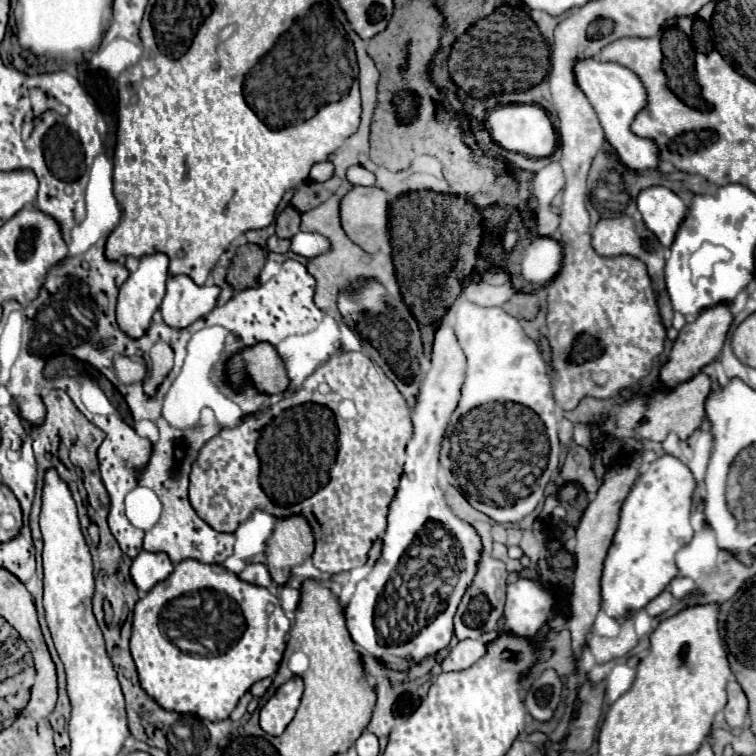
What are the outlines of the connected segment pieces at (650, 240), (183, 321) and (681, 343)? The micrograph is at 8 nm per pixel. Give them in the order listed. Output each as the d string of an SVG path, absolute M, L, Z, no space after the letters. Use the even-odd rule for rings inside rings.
M618 216L618 218L606 218L606 220L600 220L592 232L592 248L596 250L596 254L604 256L604 258L612 258L612 256L622 256L622 254L630 254L630 256L636 256L638 260L642 260L646 266L648 266L648 274L652 278L652 284L654 284L654 292L656 292L656 298L658 298L658 308L660 308L660 316L662 316L662 322L666 328L672 326L672 304L670 304L670 298L668 298L668 292L664 288L664 248L662 244L658 242L658 238L646 228L644 222L636 222L634 218L630 216Z
M188 276L170 278L160 306L164 322L170 328L188 328L188 324L206 316L216 306L218 292L220 290L210 282L196 286Z
M724 302L724 304L716 304L716 306L708 308L708 310L704 310L694 322L686 324L680 330L680 334L678 334L678 338L674 342L668 364L660 372L660 382L666 384L668 388L672 388L678 382L684 382L684 380L692 378L694 374L698 374L702 366L710 364L720 354L732 320L734 320L734 316L732 316L732 310L730 310L730 302Z

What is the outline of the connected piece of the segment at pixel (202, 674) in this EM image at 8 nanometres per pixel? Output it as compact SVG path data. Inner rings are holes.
M182 560L164 582L158 582L136 602L130 652L142 690L160 708L170 712L174 710L178 714L198 714L200 718L220 722L230 718L232 710L238 706L238 700L252 688L252 684L276 674L286 650L288 632L290 620L284 616L278 598L270 590L248 584L222 566ZM174 640L190 640L202 644L204 648L200 652L182 652Z

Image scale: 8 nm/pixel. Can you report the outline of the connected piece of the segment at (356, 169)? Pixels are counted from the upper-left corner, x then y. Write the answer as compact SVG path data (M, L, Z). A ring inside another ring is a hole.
M358 164L352 166L352 168L348 168L346 180L352 186L374 186L374 174L368 172L364 166L358 166Z

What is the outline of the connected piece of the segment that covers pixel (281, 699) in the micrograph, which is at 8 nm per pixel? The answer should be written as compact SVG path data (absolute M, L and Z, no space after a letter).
M294 676L284 686L276 690L276 694L264 704L260 710L260 726L270 736L280 736L284 728L296 714L296 708L302 698L302 678Z

